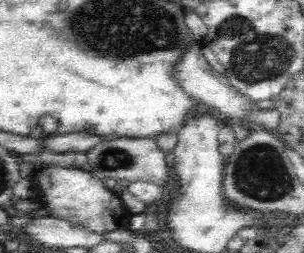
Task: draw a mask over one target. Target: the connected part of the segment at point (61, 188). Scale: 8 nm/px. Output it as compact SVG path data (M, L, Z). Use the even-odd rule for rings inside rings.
M54 164L41 165L34 170L29 176L32 184L30 196L35 194L35 198L30 201L39 203L40 207L48 211L48 216L101 235L129 228L133 214L122 198L89 171L83 168L62 168Z

